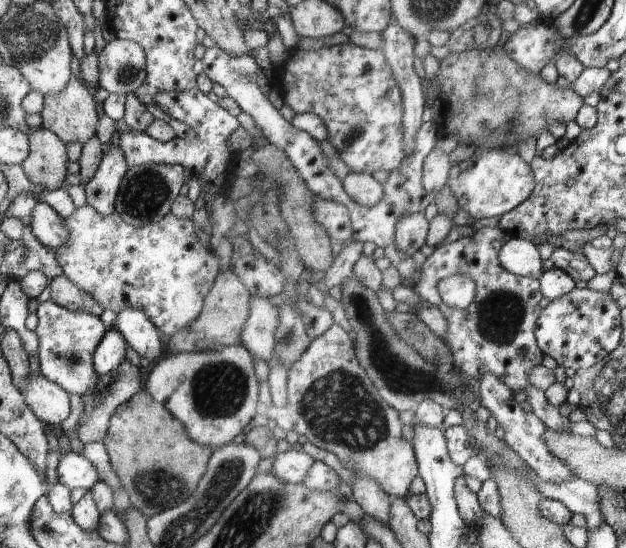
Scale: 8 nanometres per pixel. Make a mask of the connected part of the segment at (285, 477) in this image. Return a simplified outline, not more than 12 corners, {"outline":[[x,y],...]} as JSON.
{"outline":[[292,448],[276,453],[270,473],[303,484],[314,459]]}

